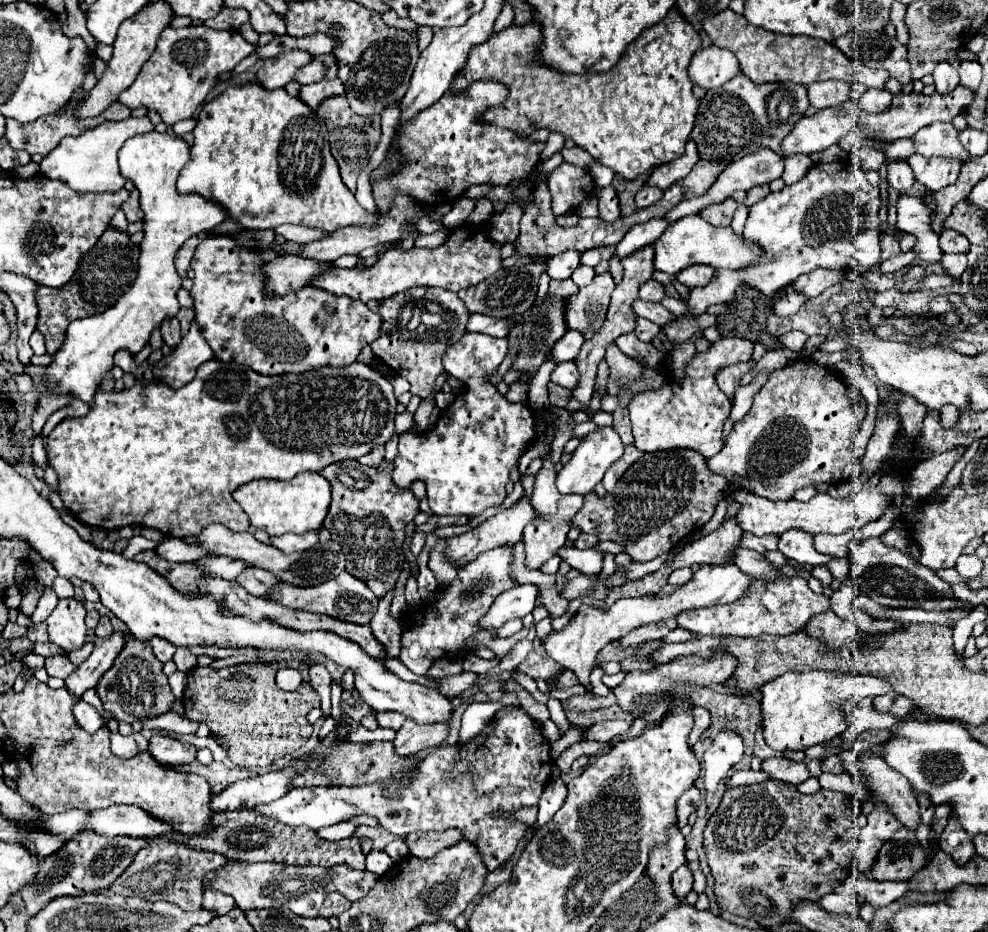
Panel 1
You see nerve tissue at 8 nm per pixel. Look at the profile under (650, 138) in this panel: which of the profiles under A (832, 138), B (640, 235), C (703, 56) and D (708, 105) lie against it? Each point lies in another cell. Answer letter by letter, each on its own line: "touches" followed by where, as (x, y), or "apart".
A: apart
B: apart
C: touches (689, 64)
D: touches (695, 119)

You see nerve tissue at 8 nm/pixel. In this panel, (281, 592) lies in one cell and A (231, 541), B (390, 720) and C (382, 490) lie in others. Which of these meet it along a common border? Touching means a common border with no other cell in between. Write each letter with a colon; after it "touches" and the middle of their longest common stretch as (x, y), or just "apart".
A: touches (311, 585)
B: apart
C: touches (363, 583)

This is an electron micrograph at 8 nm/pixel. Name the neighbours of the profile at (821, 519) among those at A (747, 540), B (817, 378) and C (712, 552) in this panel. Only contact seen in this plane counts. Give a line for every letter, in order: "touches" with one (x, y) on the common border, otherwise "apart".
A: touches (761, 535)
B: touches (761, 495)
C: touches (739, 523)

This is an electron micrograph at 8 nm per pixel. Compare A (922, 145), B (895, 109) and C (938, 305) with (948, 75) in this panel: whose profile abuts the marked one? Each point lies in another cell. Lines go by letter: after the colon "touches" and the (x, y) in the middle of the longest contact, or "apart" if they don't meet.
A: apart
B: touches (947, 93)
C: apart

